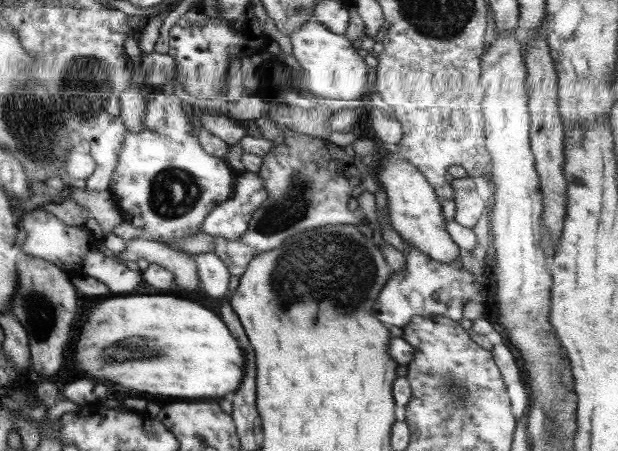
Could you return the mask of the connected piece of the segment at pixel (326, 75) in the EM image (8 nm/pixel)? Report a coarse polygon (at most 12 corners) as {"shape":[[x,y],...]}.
{"shape":[[317,20],[288,34],[312,95],[368,96],[368,66]]}

